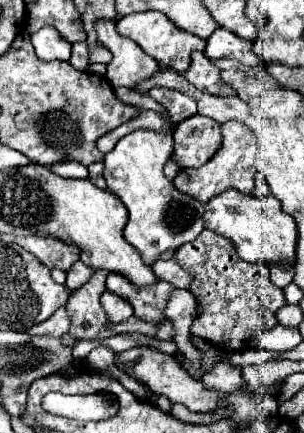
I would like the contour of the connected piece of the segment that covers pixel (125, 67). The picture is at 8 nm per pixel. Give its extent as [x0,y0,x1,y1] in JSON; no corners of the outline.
[94,20,158,88]

